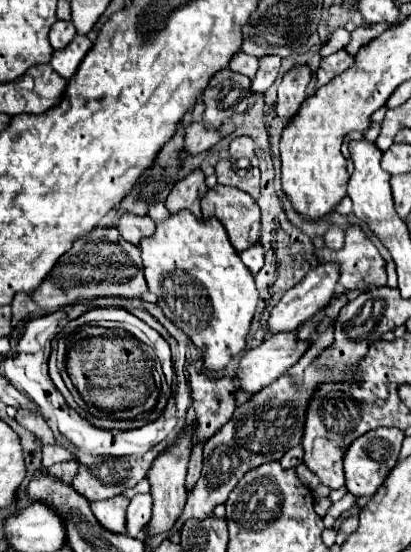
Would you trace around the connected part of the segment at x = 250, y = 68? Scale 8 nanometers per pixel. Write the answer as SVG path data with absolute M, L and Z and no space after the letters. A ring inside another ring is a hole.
M239 51L239 53L235 53L235 55L231 57L231 61L229 61L229 69L233 69L235 73L241 73L241 75L253 79L255 73L257 73L257 57Z

